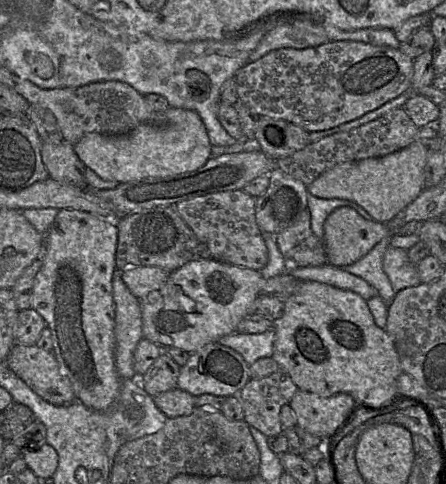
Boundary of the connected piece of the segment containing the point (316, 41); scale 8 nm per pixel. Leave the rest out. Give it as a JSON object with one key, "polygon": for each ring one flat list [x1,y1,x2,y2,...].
{"polygon":[[288,21,272,27,251,52,248,62,253,62,267,53,281,48,303,49,330,42,320,26,310,22]]}

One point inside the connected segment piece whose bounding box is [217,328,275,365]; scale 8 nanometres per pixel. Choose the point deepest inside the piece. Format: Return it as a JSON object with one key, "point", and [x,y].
{"point":[251,347]}

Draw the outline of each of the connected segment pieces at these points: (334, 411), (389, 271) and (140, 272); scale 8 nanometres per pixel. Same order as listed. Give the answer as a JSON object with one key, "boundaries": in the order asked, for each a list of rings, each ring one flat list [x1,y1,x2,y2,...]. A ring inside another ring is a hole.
{"boundaries":[[[298,389,289,405,295,412,298,426,324,439,343,420,354,402,347,393,323,397]],[[390,245,383,258,383,269,395,292,422,283,417,265,410,261,405,249]],[[154,266,130,267,123,271,122,279,130,292,141,301,151,291,158,290,170,273]]]}

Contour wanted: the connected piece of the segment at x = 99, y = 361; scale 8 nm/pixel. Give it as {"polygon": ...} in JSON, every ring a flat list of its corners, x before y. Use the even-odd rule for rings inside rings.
{"polygon":[[59,209,45,235,43,264,34,279,31,308,43,317,51,331,52,352,61,373,71,383,75,401,93,410,106,410,118,397,123,380,115,365,115,305,112,286,113,274,117,269,117,221,89,212]]}

